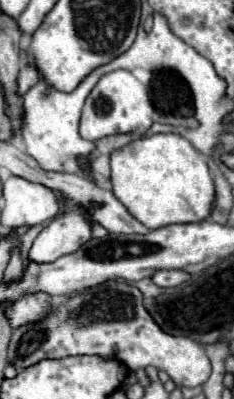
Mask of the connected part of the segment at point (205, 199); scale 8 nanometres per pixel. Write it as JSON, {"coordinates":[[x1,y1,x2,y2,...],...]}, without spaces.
{"coordinates":[[177,134,137,138,111,154,111,184,117,200,149,230,205,220,215,206,215,184,209,166,189,140]]}

